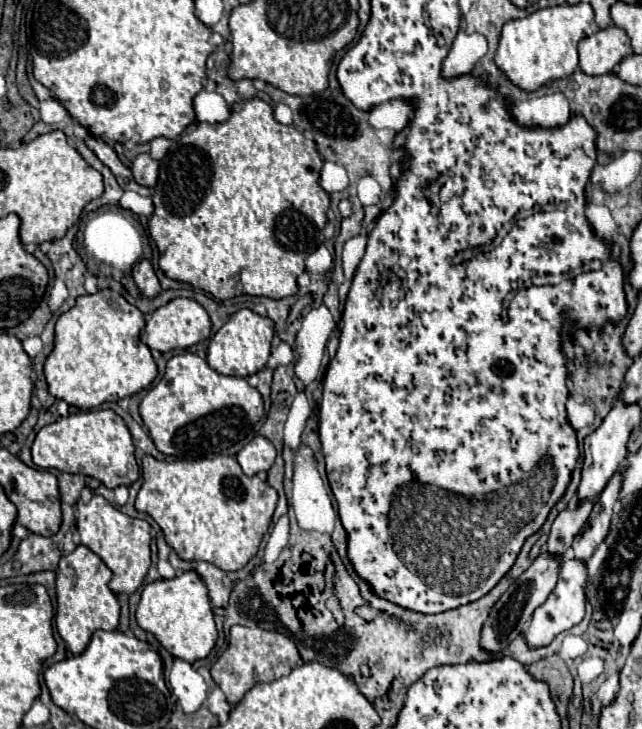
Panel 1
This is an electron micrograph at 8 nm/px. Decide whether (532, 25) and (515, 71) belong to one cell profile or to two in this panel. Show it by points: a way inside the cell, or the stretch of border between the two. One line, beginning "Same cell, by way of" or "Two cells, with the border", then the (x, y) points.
Same cell, by way of (528, 50)

